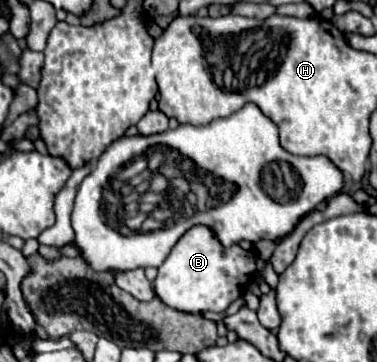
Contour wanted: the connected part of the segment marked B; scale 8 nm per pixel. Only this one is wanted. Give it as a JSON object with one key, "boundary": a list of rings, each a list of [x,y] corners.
{"boundary":[[[195,225],[177,241],[165,263],[159,267],[153,289],[157,297],[171,309],[185,313],[225,313],[227,307],[249,287],[255,271],[253,251],[245,251],[239,245],[223,247],[209,227]]]}

